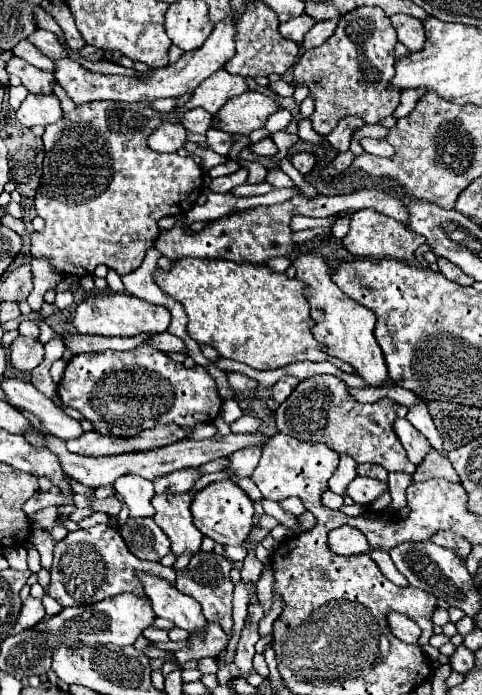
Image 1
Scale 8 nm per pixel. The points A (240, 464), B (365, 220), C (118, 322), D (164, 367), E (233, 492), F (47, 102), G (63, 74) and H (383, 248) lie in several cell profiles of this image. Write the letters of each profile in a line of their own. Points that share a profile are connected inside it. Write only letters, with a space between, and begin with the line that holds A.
A
B H
C
D
E
F
G

